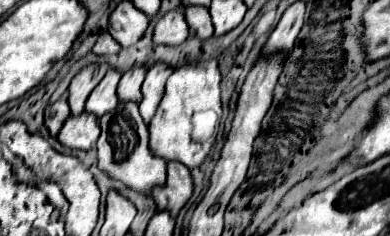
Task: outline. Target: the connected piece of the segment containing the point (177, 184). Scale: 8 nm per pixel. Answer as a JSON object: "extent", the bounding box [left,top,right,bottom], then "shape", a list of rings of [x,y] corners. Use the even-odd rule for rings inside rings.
{"extent":[151,162,193,216],"shape":[[[181,162],[167,164],[167,180],[163,186],[155,186],[151,196],[157,202],[157,210],[169,210],[171,216],[177,216],[183,204],[193,194],[193,180],[187,166]]]}

